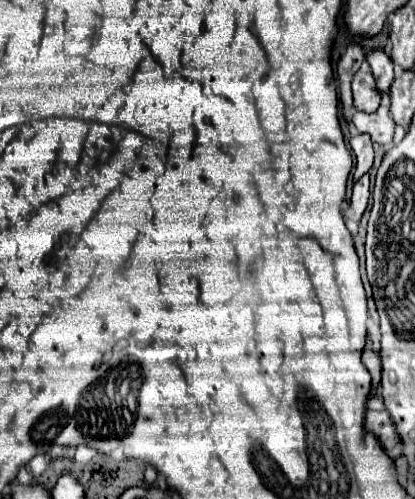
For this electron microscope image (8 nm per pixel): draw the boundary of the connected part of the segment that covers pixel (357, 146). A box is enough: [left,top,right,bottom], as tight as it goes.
[350,133,374,183]

